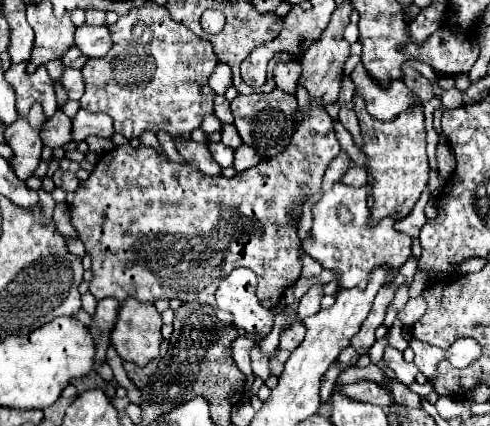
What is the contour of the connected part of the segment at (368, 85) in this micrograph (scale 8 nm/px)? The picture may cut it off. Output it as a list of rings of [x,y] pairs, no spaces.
[[[357,63],[351,71],[351,79],[355,83],[357,95],[361,95],[367,105],[367,113],[375,119],[393,121],[401,111],[407,111],[413,103],[421,103],[419,97],[411,93],[403,81],[393,81],[387,89],[377,87],[375,83],[371,83],[373,79],[369,79],[369,73],[365,71],[365,67],[361,67],[361,63]]]

